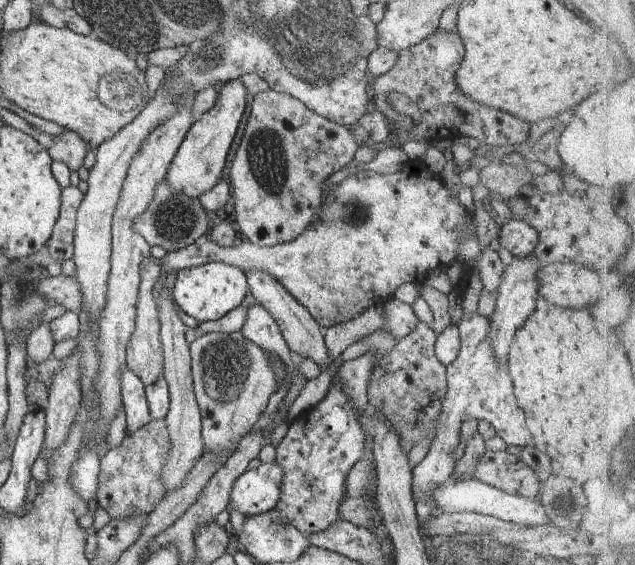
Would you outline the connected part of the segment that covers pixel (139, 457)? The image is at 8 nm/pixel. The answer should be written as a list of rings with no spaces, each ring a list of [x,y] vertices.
[[[151,419],[133,433],[128,433],[122,442],[111,448],[99,464],[99,479],[95,490],[98,504],[112,519],[128,519],[150,514],[165,497],[162,469],[171,451],[171,438],[165,419]]]

